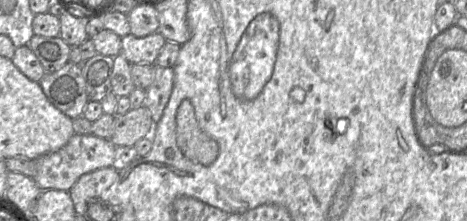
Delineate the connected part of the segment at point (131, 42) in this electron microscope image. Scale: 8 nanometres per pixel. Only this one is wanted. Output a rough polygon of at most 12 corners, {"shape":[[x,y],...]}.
{"shape":[[157,31],[121,37],[130,64],[155,64],[165,39]]}

